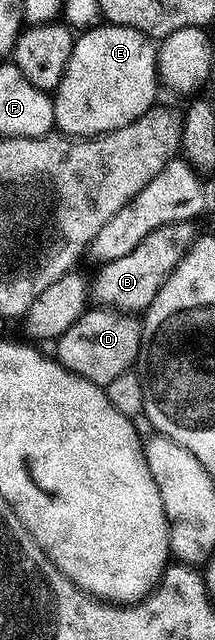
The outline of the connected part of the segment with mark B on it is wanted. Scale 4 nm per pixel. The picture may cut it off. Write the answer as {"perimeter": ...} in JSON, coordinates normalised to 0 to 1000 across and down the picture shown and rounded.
{"perimeter":[[[828,345],[767,355],[730,355],[730,361],[693,361],[600,398],[563,398],[563,405],[526,405],[474,416],[447,439],[433,439],[433,464],[465,478],[521,480],[577,486],[665,486],[712,473],[730,455],[786,436],[786,430],[888,391],[916,375],[907,345]]]}

